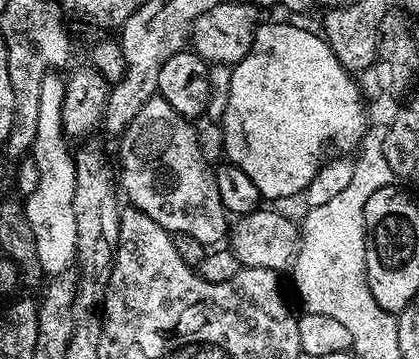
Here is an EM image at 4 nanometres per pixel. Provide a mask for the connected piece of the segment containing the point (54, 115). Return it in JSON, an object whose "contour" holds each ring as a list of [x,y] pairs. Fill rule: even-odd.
{"contour":[[[50,73],[43,77],[43,90],[39,96],[39,129],[35,133],[35,141],[33,142],[33,150],[31,158],[35,161],[35,165],[39,165],[39,185],[35,185],[35,191],[30,195],[24,196],[23,202],[25,204],[25,212],[27,213],[27,221],[31,221],[31,233],[35,233],[35,253],[37,254],[37,266],[43,272],[46,271],[47,276],[57,277],[60,276],[60,271],[65,271],[69,266],[74,266],[77,258],[77,230],[75,229],[75,165],[77,164],[74,152],[69,151],[71,146],[70,140],[67,138],[65,130],[63,129],[63,97],[65,96],[65,79],[60,74]]]}

